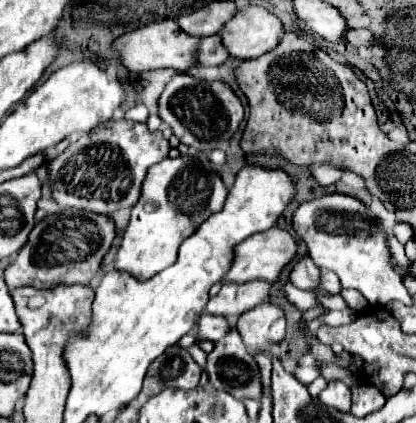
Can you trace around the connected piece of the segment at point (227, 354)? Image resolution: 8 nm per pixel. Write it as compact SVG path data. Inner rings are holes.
M232 328L224 338L214 342L214 350L206 358L206 374L216 390L224 390L238 400L244 398L260 400L260 370L256 360L246 352L236 328Z

